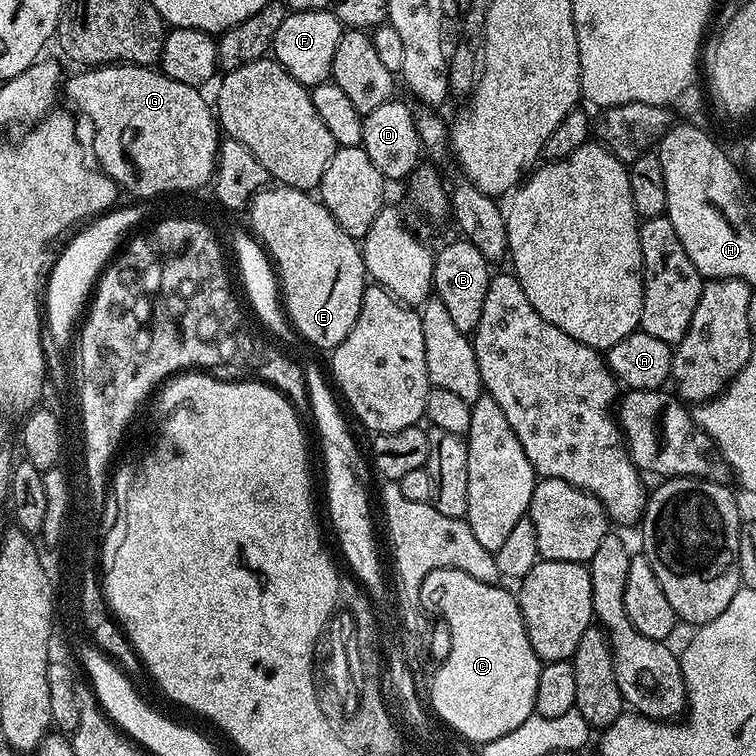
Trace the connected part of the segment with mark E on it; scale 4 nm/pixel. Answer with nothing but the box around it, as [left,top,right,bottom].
[255,186,366,348]

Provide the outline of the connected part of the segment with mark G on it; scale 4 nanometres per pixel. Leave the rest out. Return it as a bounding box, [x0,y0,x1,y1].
[62,64,222,194]

